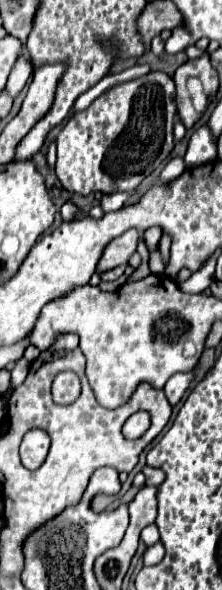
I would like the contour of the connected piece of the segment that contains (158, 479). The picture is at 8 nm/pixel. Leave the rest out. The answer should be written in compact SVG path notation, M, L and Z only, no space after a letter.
M145 466L145 468L143 468L143 474L147 476L147 484L151 484L151 486L159 486L159 484L163 484L163 480L165 480L165 472L159 470L159 468L149 468L149 466Z

